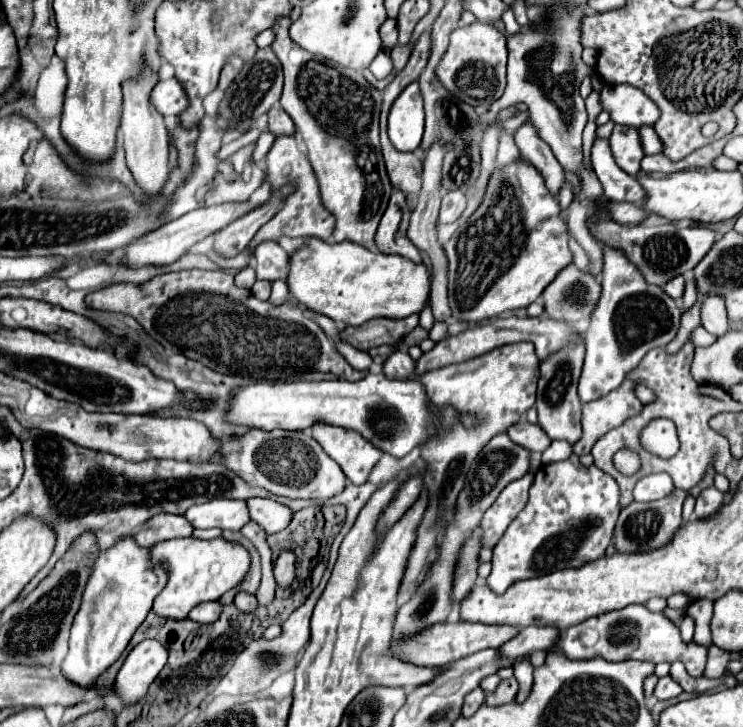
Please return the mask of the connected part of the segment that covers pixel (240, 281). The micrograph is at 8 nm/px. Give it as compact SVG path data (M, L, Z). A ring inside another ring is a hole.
M248 265L240 273L236 273L236 285L244 287L244 289L252 289L252 285L254 285L254 269L252 269L252 265Z

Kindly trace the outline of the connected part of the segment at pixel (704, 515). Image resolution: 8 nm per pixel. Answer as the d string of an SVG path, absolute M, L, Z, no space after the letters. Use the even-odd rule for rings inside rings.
M716 487L704 489L700 493L700 497L696 499L694 517L696 519L710 519L722 509L722 505L724 505L724 493L720 493Z

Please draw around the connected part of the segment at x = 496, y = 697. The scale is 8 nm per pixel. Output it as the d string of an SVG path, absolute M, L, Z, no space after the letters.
M512 677L512 679L506 679L498 685L498 689L494 693L488 693L486 695L486 705L490 707L496 707L496 705L504 705L504 703L512 703L514 697L518 693L518 681Z

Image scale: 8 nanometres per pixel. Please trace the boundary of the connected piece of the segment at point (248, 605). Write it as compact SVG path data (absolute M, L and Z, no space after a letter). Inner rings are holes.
M240 591L240 593L236 595L234 603L236 603L236 605L238 605L238 609L242 609L242 611L252 611L252 609L258 605L256 597L254 597L254 595L250 595L250 593L246 593L246 591Z

